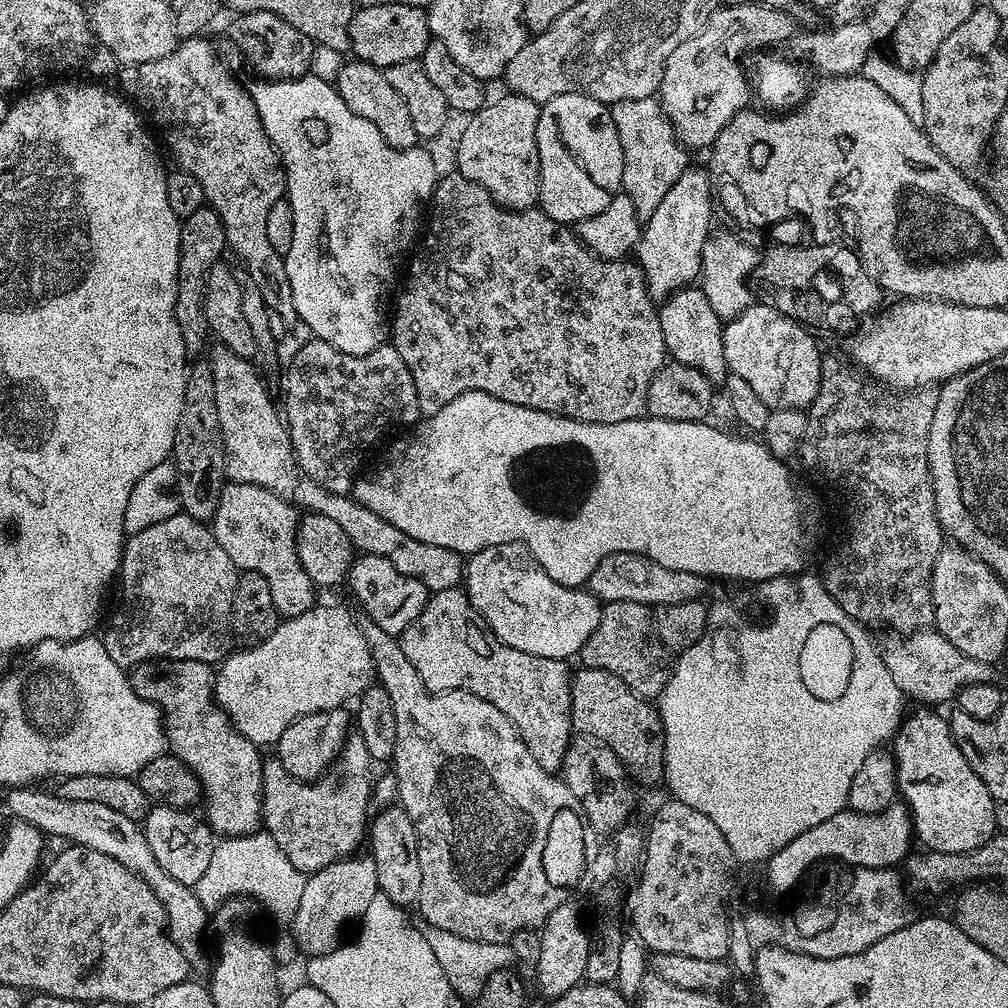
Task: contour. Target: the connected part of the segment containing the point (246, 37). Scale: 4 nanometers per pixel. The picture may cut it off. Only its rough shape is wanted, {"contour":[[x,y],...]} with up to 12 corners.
{"contour":[[269,12],[235,17],[228,32],[265,80],[296,80],[314,45]]}

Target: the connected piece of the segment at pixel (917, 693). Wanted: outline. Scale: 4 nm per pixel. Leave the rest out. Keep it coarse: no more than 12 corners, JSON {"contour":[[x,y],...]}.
{"contour":[[935,630],[882,644],[905,697],[928,706],[987,684],[993,669]]}

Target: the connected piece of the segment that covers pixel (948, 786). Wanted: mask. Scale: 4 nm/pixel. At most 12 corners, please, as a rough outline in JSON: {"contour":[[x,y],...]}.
{"contour":[[920,706],[894,737],[914,836],[973,852],[997,835],[990,790],[952,725]]}

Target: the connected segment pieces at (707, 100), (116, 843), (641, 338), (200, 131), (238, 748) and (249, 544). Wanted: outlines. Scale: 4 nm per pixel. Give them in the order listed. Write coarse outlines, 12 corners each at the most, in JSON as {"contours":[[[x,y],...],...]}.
{"contours":[[[720,6],[670,54],[658,99],[685,148],[745,111],[736,63],[795,22]],[[11,788],[12,818],[142,877],[193,969],[209,909],[170,878],[137,821],[98,802]],[[441,175],[390,316],[421,413],[641,419],[644,271]],[[204,38],[121,67],[269,312],[295,321],[266,214],[284,168]],[[213,665],[130,683],[198,778],[208,827],[262,824],[265,757],[216,703]],[[225,483],[210,527],[281,617],[317,603],[296,549],[298,509]]]}

